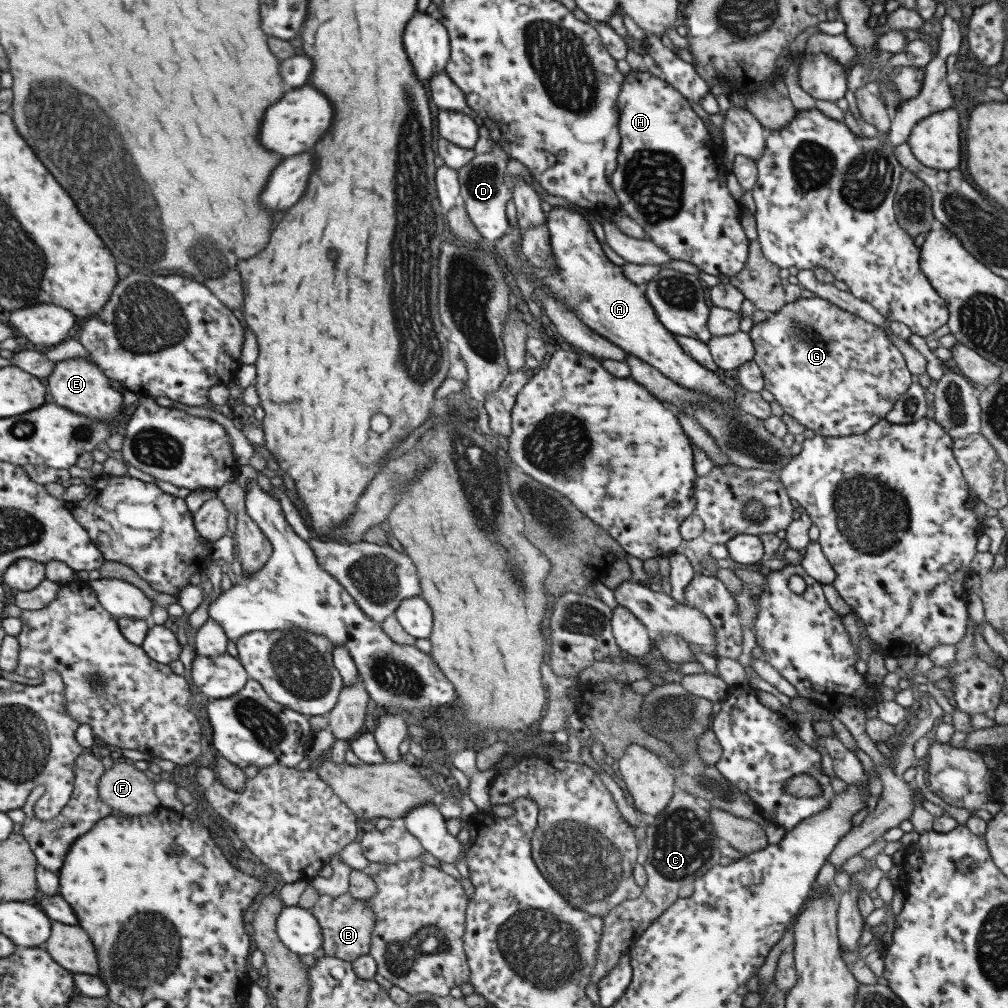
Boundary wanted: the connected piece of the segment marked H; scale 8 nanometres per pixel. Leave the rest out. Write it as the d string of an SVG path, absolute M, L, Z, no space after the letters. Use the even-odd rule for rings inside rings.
M644 66L623 75L617 102L619 154L609 177L620 210L641 226L646 238L664 250L668 258L689 262L711 276L735 276L746 265L748 240L739 223L742 209L725 187L728 169L722 166L721 148L712 142L688 100L658 72Z

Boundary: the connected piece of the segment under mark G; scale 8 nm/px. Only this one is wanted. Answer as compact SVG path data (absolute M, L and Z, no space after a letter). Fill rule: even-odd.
M798 297L789 303L783 303L783 306L779 310L772 312L765 320L752 323L752 327L747 333L754 346L752 361L759 367L764 382L764 389L767 392L771 392L774 401L783 409L785 414L789 414L799 424L812 430L815 435L821 435L822 437L842 437L863 434L863 432L868 431L876 422L884 418L889 410L893 408L899 396L912 384L910 373L904 363L902 354L880 328L877 328L874 324L865 322L862 318L850 312L841 310L828 300L819 297Z

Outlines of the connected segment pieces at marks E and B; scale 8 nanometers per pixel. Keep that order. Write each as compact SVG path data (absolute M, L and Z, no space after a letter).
M83 357L56 361L46 381L49 394L51 394L48 398L53 398L53 404L75 414L109 423L114 428L112 432L115 432L115 427L123 416L122 394L111 387L111 381L99 371L93 362Z
M348 892L335 897L321 894L309 911L321 927L322 941L318 954L337 957L350 963L358 956L368 954L374 916L364 901L353 898Z

